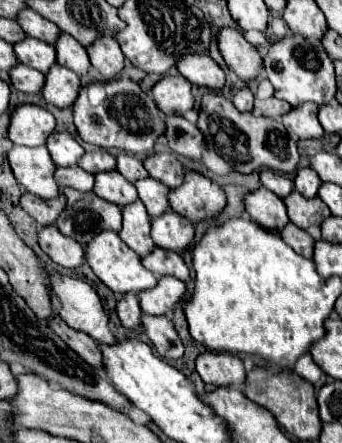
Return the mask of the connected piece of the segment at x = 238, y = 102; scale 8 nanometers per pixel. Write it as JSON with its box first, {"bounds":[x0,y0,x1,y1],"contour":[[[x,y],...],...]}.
{"bounds":[234,87,254,111],"contour":[[[242,87],[236,95],[234,95],[234,107],[238,109],[238,111],[252,111],[252,101],[254,101],[254,95],[252,95],[252,91],[248,89],[248,87]]]}

